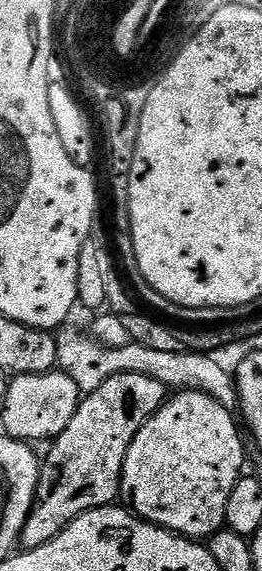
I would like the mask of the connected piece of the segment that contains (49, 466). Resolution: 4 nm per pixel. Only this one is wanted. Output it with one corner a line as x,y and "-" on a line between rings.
123,373
109,377
100,388
82,399
70,425
54,439
53,448
44,457
32,513
19,541
24,549
45,545
79,514
108,507
118,499
127,450
135,434
165,405
166,399
163,382
147,378
147,374

